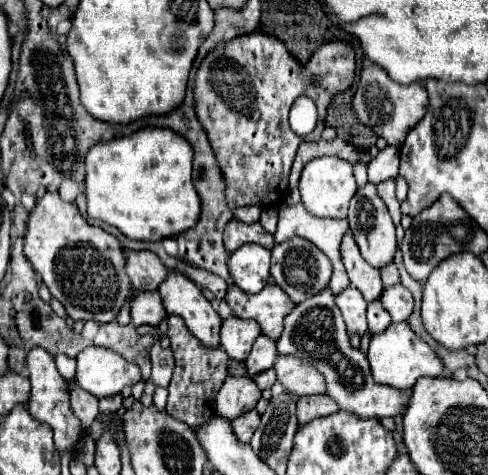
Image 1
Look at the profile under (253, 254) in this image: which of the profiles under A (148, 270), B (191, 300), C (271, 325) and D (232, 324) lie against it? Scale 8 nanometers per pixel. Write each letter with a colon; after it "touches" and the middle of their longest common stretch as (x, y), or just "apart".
A: apart
B: apart
C: touches (248, 293)
D: apart

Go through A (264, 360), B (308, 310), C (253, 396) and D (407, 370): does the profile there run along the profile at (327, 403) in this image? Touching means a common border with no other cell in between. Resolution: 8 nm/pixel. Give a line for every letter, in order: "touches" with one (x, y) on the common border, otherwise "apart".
A: apart
B: touches (334, 400)
C: apart
D: apart

